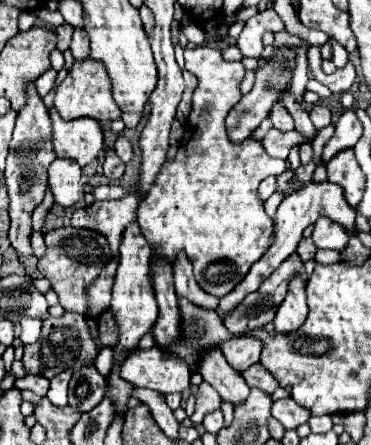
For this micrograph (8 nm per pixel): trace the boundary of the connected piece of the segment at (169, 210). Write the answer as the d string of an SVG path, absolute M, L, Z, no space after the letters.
M198 46L184 51L185 69L198 77L198 87L192 99L192 113L188 117L188 127L180 149L172 161L166 161L150 187L148 197L138 207L138 225L148 239L148 243L156 249L158 257L166 257L174 261L176 253L184 249L188 259L194 265L194 275L198 285L216 297L228 295L238 281L246 277L250 267L266 253L268 241L272 235L272 221L264 211L262 201L258 199L258 185L268 175L278 175L286 169L284 161L272 159L260 141L246 139L242 143L230 143L224 127L226 113L232 105L236 105L242 97L240 81L244 77L241 62L228 62L223 59L221 51L209 46Z

